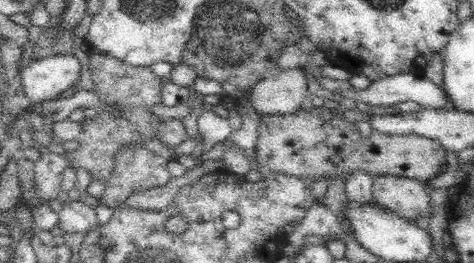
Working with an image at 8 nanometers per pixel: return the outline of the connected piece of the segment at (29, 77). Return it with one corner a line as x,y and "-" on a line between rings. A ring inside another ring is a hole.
74,54
38,58
21,71
25,96
32,103
54,99
78,82
80,69
80,62

